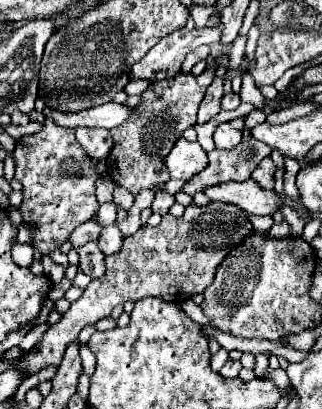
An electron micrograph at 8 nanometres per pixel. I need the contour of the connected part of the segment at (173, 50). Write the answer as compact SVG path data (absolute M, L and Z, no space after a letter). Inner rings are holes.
M221 23L215 27L203 27L203 29L181 29L169 37L163 37L137 65L133 65L129 77L131 79L173 79L183 61L185 55L199 45L219 45L221 43Z

